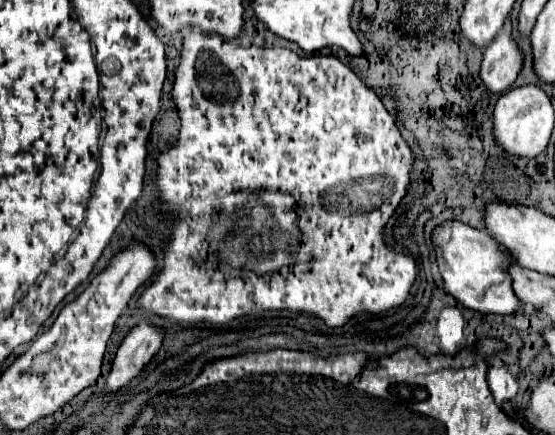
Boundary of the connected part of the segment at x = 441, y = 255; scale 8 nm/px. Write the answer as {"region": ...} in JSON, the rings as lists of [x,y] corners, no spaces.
{"region":[[[449,220],[445,222],[445,234],[439,228],[435,230],[433,242],[445,290],[465,308],[483,314],[515,314],[523,308],[523,302],[513,292],[511,276],[507,272],[517,260],[503,244],[485,234],[485,230],[475,230],[463,222]]]}

